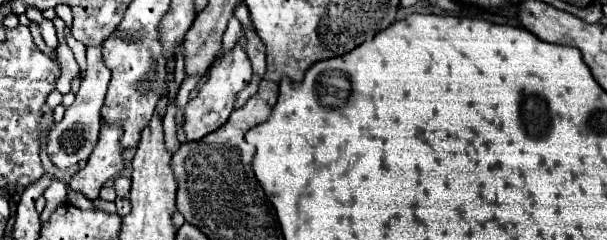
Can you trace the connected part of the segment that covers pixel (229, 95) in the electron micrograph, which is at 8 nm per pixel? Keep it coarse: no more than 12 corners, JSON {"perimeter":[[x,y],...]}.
{"perimeter":[[240,45],[212,67],[184,109],[188,141],[228,121],[252,77]]}

